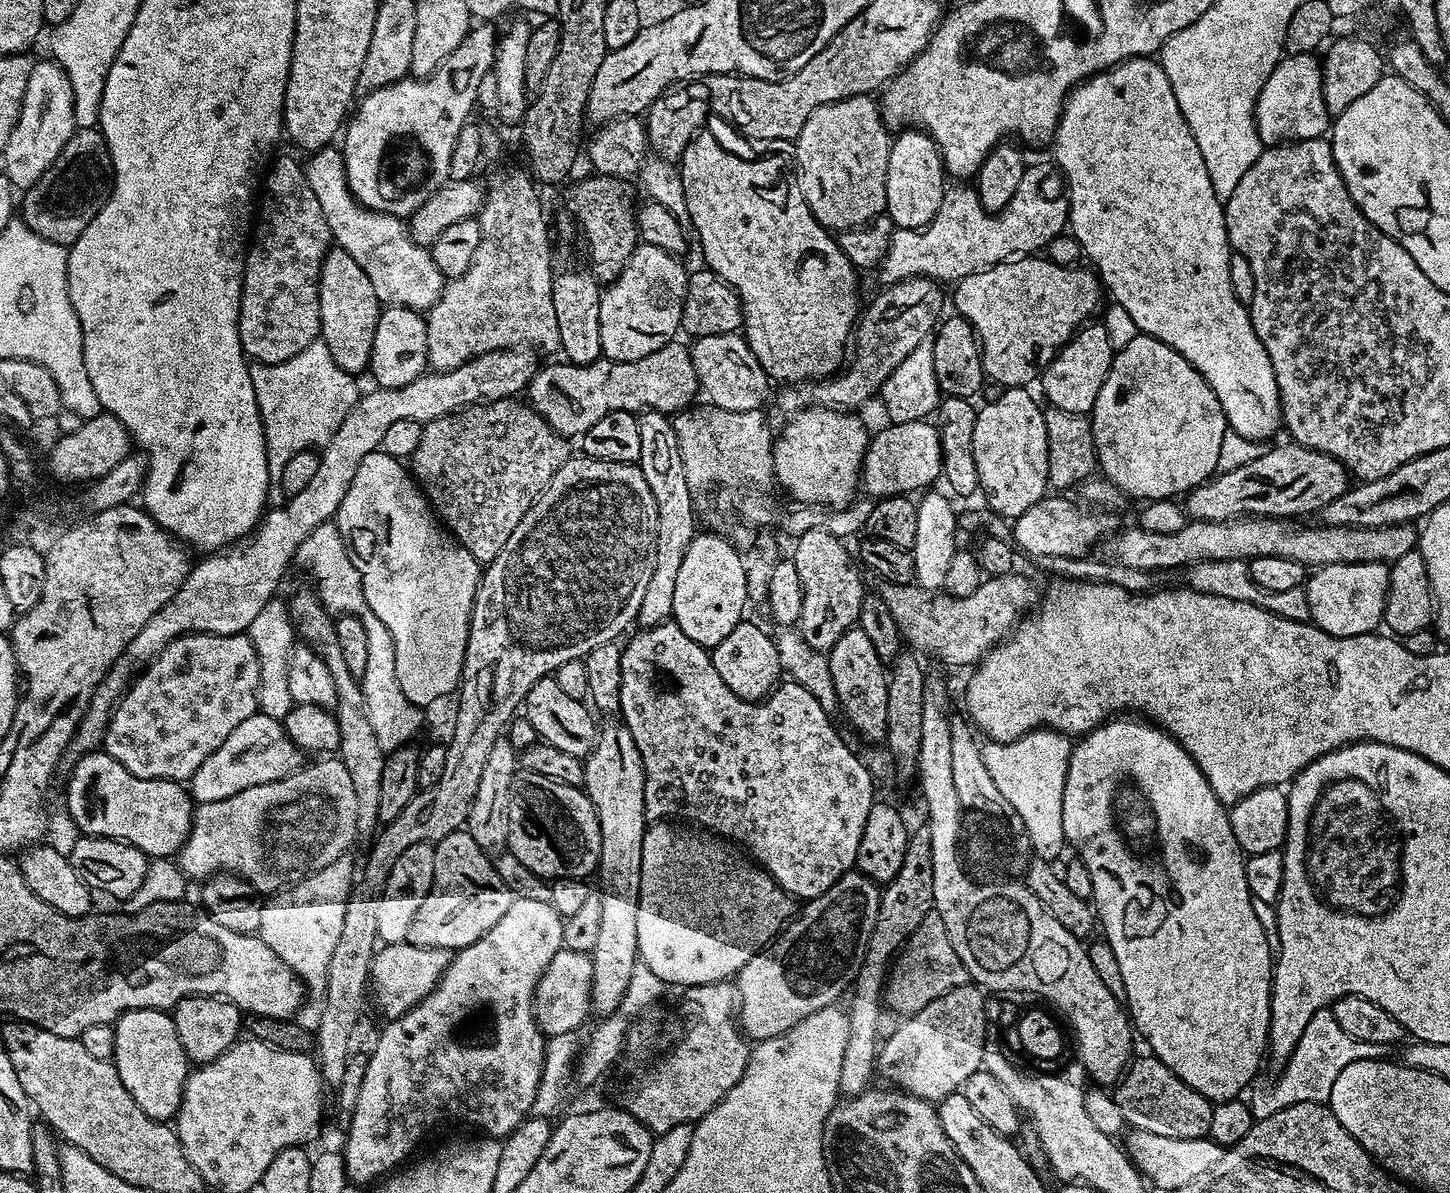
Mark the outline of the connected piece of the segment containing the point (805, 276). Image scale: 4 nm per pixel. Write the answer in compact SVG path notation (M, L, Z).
M701 130L696 137L688 143L683 156L678 161L680 177L684 183L686 194L686 210L690 210L691 231L696 232L700 239L700 252L704 255L703 263L718 278L722 278L736 292L740 300L740 309L744 312L742 335L744 341L750 346L754 358L766 370L766 374L773 380L785 380L783 383L788 386L800 386L805 382L819 382L825 378L831 378L841 371L844 360L844 347L849 347L850 337L858 323L858 317L862 312L860 304L860 288L856 285L858 269L842 254L839 243L834 239L833 233L823 228L810 214L810 206L806 206L806 198L802 198L802 190L796 181L796 173L793 165L788 164L778 157L772 156L769 160L743 160L732 152L727 152L722 145L716 141L716 136L709 130Z

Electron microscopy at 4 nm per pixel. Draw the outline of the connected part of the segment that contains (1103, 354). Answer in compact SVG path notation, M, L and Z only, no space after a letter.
M1085 323L1060 349L1060 353L1048 363L1048 367L1042 373L1047 403L1058 410L1066 410L1070 414L1079 416L1091 413L1094 402L1098 398L1098 390L1102 390L1102 382L1106 382L1106 374L1110 374L1114 355L1112 343L1103 323L1092 323Z

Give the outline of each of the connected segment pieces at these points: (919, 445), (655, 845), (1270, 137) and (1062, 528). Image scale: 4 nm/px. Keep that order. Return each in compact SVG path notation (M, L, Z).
M927 419L889 423L885 427L868 441L868 455L862 469L863 495L865 492L877 502L888 496L908 496L912 492L931 489L935 485L932 483L941 479L944 470L940 429Z
M656 822L644 833L644 841L642 842L642 882L640 883L640 901L638 902L639 959L646 966L650 966L650 970L654 970L654 974L658 974L658 978L663 980L665 985L718 984L735 977L736 973L742 970L742 966L746 966L746 962L750 962L753 954L771 944L777 933L785 927L786 921L793 915L792 904L794 905L793 897L778 887L775 878L770 873L764 871L759 864L753 862L747 855L737 851L729 841L707 830L693 830L691 827L677 826L672 822Z
M1303 52L1297 56L1285 55L1276 63L1256 99L1256 129L1261 145L1275 146L1294 140L1319 140L1329 131L1330 120L1322 98L1320 66L1321 61L1311 52Z
M1045 495L1043 500L1030 506L1026 514L1015 517L1011 539L1020 552L1029 552L1032 556L1084 556L1096 543L1099 545L1117 531L1118 525L1112 517L1115 515L1104 510L1083 512L1060 496L1063 495Z

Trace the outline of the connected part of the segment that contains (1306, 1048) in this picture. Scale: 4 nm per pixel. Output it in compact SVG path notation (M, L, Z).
M1321 1010L1315 1012L1302 1033L1302 1038L1294 1048L1293 1054L1283 1065L1280 1081L1273 1092L1268 1092L1264 1100L1251 1101L1252 1115L1256 1120L1265 1120L1283 1108L1294 1106L1298 1102L1314 1102L1323 1104L1330 1098L1330 1090L1334 1090L1334 1082L1338 1074L1350 1066L1350 1062L1359 1060L1382 1060L1389 1055L1390 1048L1387 1044L1374 1042L1358 1042L1358 1038L1350 1038L1344 1033L1342 1026L1334 1022L1331 1011Z

